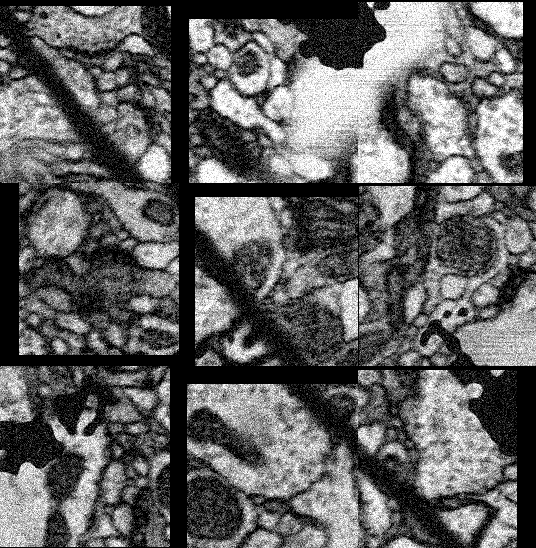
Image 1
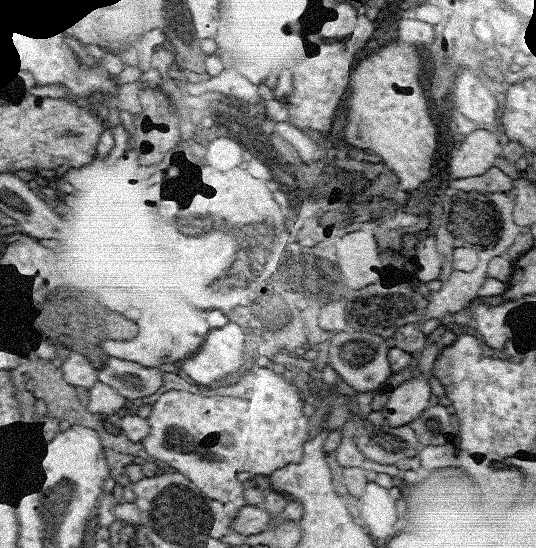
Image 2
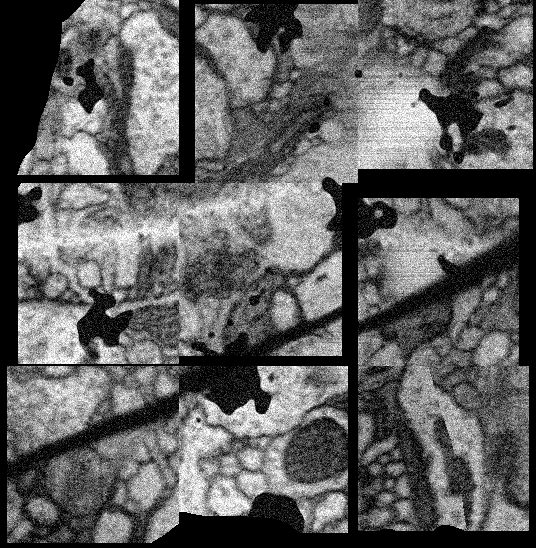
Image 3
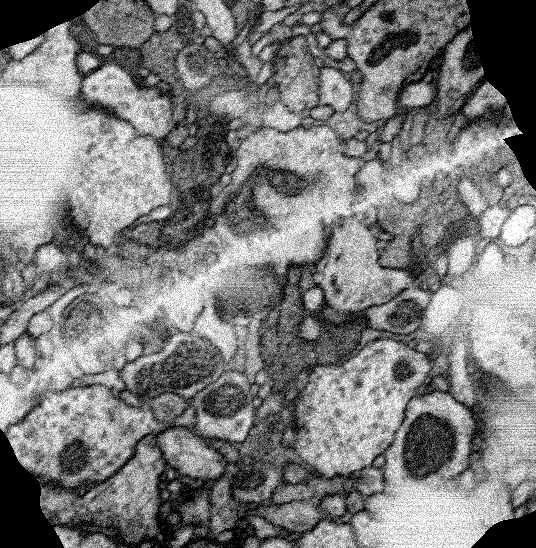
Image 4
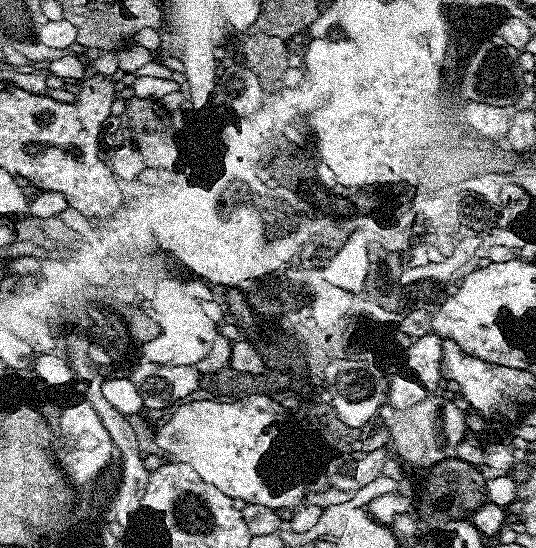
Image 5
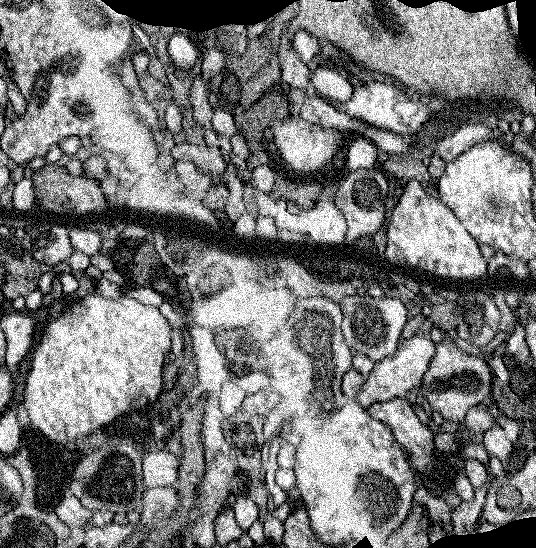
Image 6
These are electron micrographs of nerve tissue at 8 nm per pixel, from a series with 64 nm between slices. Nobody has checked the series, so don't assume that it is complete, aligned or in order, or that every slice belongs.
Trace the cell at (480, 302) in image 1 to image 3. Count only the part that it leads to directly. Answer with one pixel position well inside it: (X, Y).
(53, 286)

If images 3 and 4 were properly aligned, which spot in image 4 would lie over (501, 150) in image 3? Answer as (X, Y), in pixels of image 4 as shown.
(403, 42)

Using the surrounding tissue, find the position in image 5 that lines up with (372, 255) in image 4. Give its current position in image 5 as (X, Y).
(158, 317)

